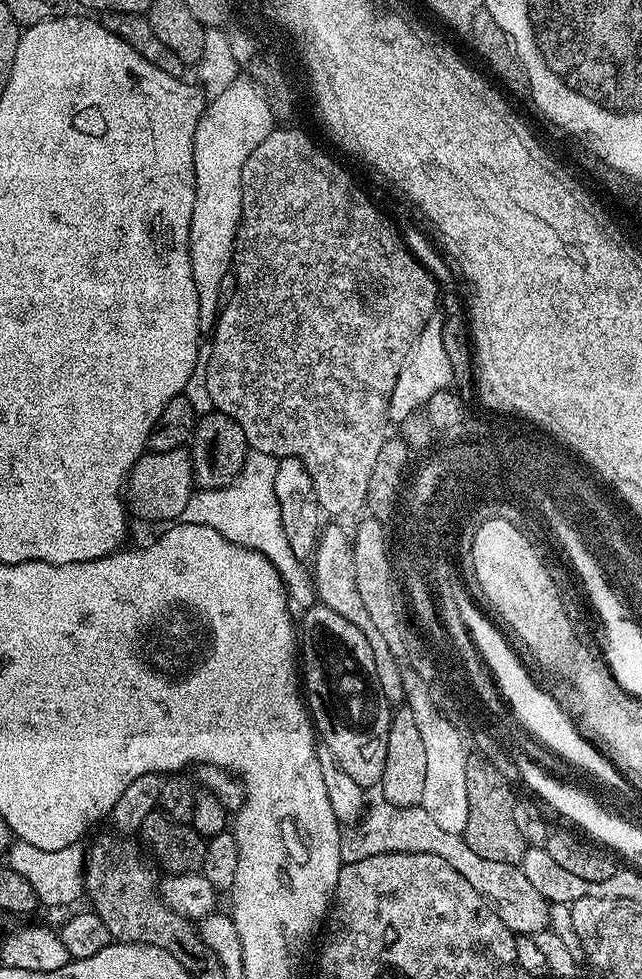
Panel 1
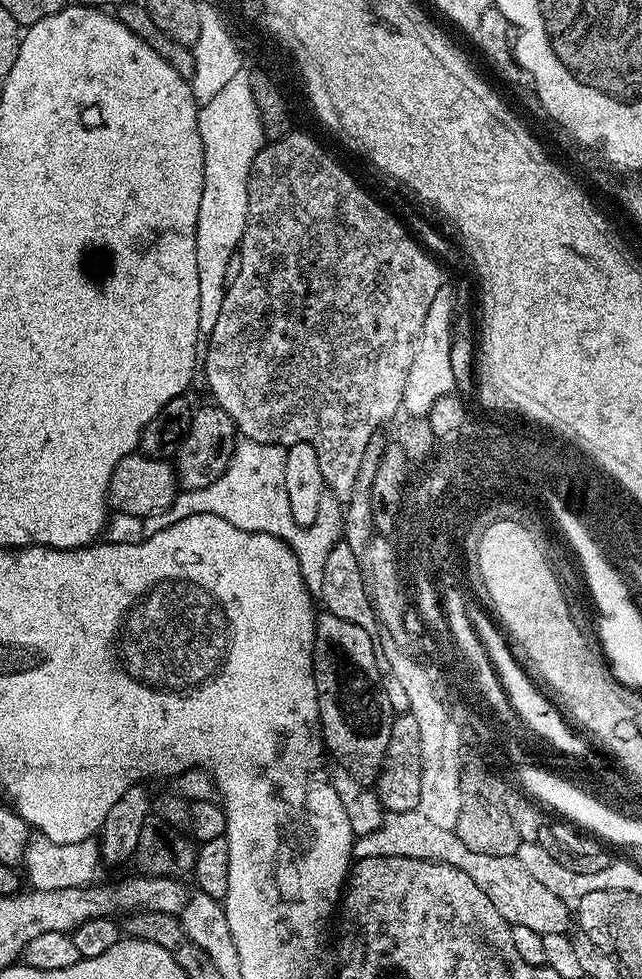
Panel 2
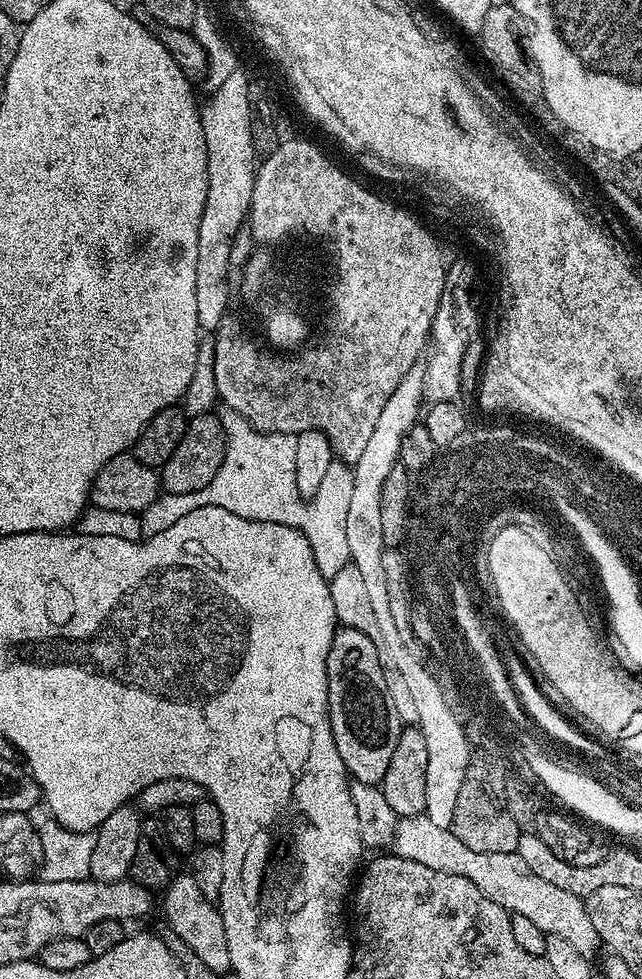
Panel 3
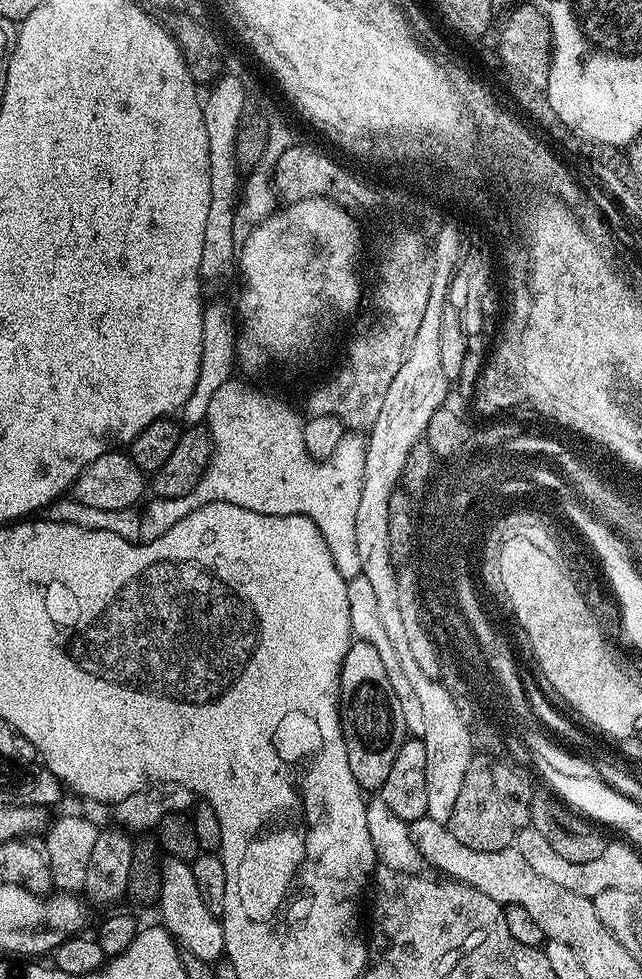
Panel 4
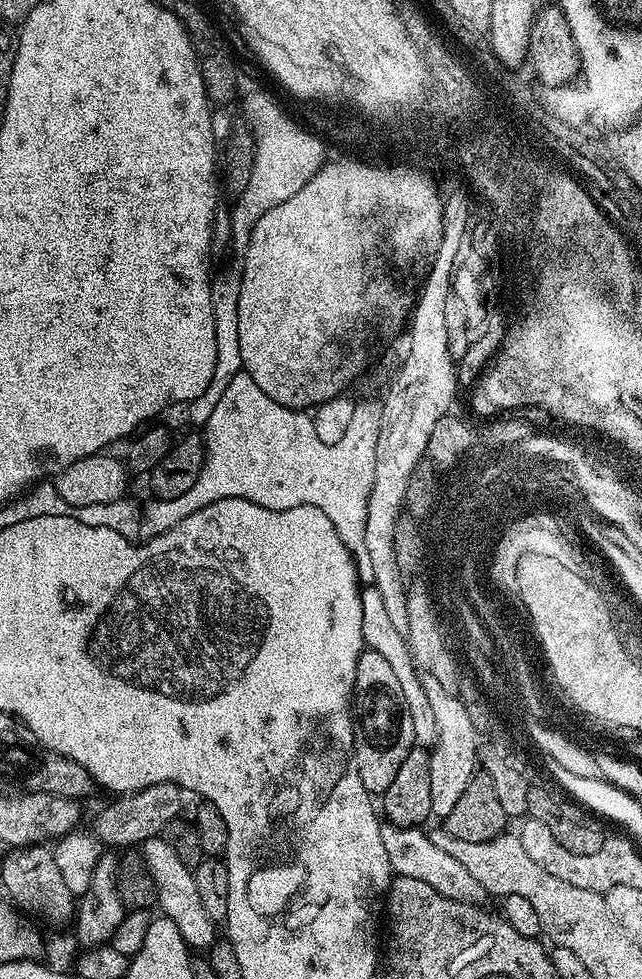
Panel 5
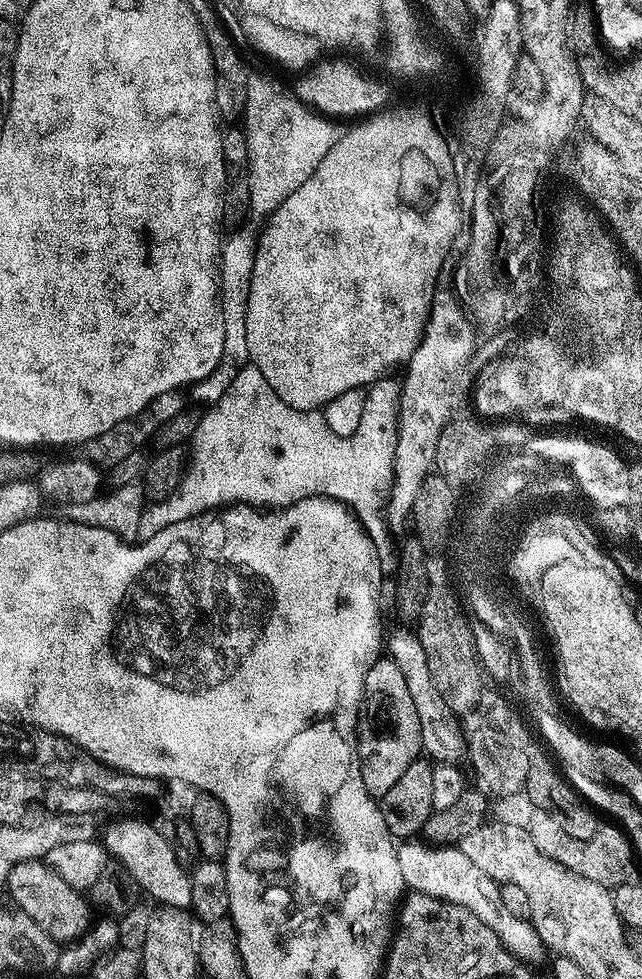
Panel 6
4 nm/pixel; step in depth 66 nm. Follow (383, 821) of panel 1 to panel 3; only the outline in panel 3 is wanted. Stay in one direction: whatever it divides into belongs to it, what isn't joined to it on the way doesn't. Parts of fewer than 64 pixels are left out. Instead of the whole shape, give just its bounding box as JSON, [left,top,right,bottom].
[390,815,601,957]

